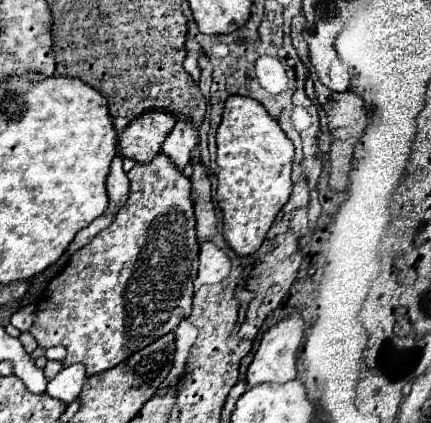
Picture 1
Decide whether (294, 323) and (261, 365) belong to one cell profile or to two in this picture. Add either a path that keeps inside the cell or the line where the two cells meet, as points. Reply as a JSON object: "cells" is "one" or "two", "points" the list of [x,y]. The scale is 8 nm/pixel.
{"cells":"one","points":[[277,343]]}

